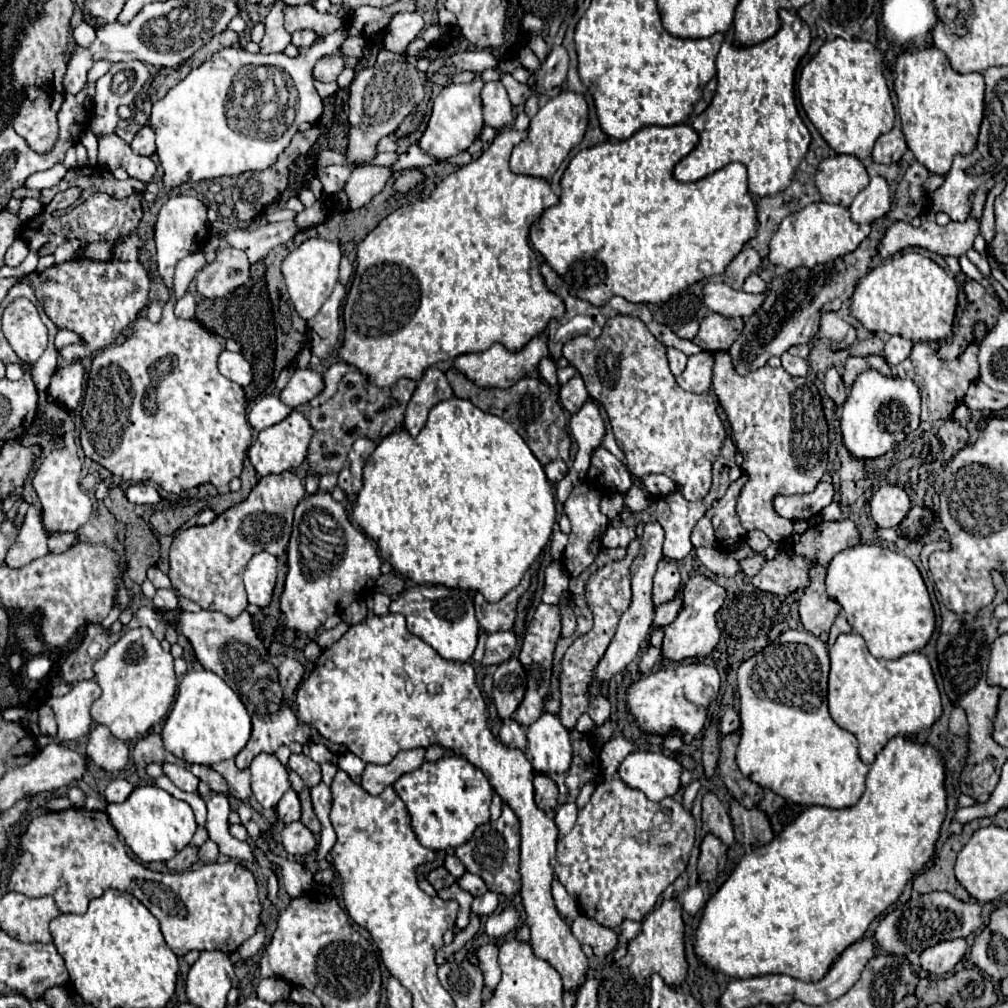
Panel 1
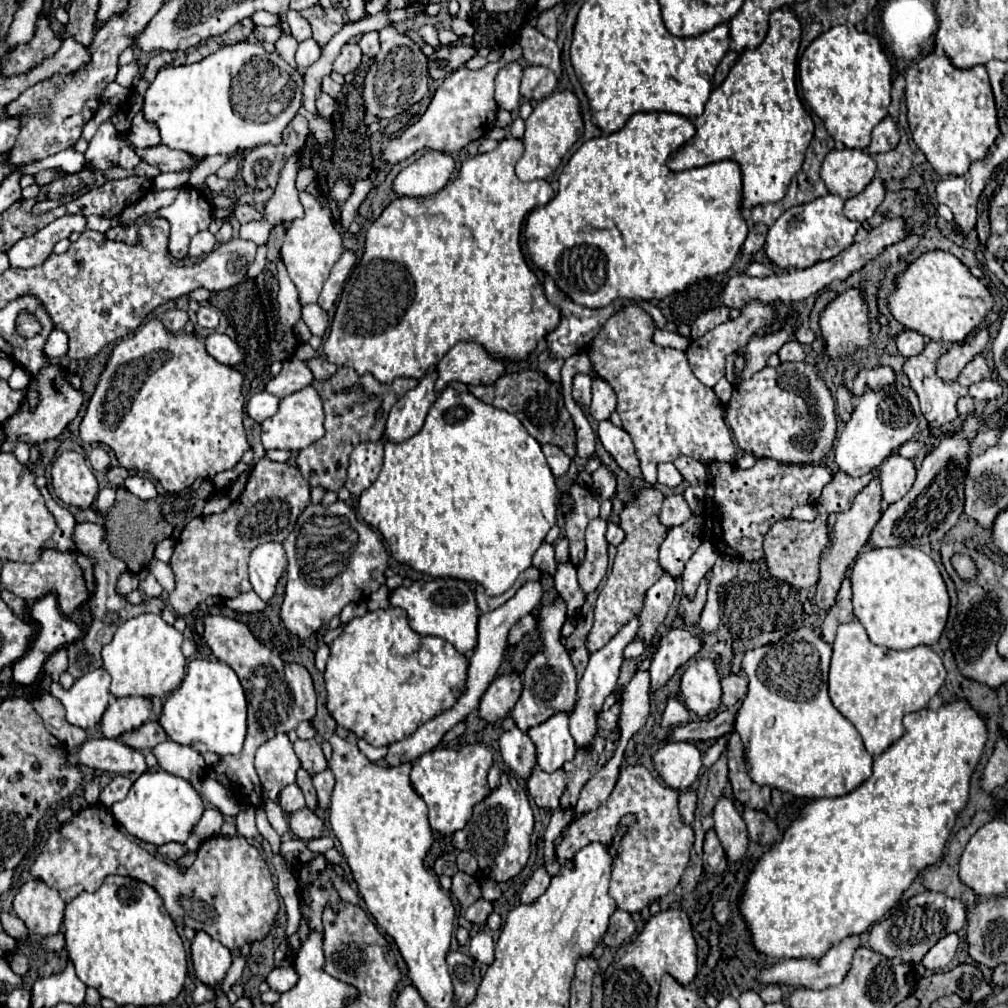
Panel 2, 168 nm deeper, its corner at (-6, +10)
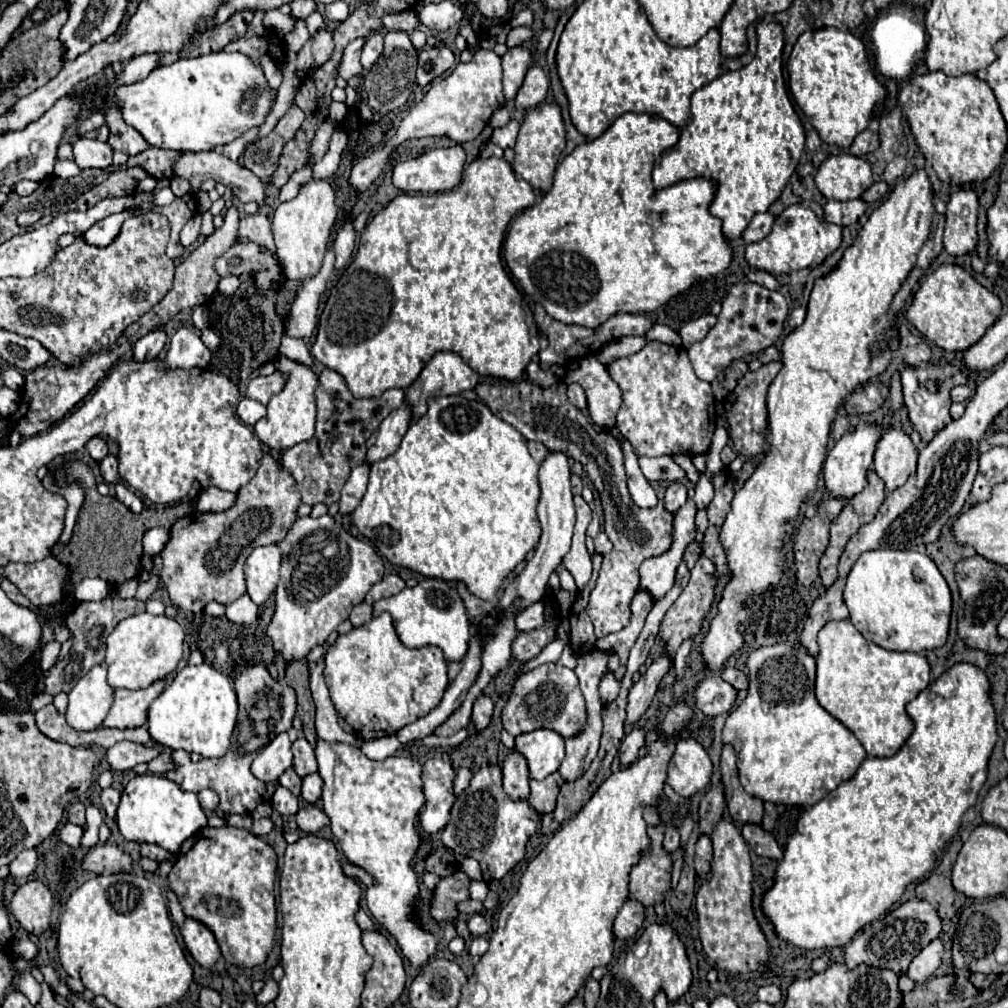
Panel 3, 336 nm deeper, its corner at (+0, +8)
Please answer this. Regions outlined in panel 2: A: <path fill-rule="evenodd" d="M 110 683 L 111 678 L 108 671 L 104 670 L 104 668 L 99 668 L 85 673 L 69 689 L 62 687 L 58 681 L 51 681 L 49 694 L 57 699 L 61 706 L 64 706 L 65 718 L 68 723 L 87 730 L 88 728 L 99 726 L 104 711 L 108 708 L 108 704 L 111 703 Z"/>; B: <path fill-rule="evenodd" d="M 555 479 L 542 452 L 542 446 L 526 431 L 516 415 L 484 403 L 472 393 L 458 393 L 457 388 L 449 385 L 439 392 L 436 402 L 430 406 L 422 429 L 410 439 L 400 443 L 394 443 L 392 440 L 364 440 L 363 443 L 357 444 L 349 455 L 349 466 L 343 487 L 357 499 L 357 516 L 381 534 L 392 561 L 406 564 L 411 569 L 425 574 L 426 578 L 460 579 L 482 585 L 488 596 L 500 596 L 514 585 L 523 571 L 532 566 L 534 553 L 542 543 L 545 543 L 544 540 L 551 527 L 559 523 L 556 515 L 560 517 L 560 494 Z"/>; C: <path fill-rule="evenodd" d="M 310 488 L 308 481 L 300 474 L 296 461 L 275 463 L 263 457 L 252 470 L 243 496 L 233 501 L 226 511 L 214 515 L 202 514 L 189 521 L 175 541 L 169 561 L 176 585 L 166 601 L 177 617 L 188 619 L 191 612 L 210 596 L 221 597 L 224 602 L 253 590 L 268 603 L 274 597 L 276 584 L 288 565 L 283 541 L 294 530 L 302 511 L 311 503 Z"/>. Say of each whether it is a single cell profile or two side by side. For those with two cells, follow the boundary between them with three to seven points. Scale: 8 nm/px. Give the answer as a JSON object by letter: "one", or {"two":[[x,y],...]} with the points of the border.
{"A":"one","B":{"two":[[384,441],[381,469],[375,479],[358,498]]},"C":{"two":[[282,544],[277,541],[264,541],[251,552],[248,557],[247,573],[252,589]]}}

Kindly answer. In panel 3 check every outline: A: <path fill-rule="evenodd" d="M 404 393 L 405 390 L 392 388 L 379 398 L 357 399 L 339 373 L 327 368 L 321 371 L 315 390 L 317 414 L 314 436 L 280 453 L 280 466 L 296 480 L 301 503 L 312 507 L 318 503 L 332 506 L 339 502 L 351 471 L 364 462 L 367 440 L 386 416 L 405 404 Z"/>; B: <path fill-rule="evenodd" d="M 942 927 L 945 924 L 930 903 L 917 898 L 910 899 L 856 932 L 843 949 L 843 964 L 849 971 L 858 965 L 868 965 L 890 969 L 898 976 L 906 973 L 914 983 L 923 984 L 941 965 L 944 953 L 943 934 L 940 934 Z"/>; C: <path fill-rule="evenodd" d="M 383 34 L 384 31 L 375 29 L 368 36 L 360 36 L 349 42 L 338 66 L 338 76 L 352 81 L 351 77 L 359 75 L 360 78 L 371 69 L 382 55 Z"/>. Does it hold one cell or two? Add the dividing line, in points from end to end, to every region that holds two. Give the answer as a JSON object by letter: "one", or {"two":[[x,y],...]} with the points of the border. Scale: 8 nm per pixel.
{"A":"one","B":{"two":[[941,937],[934,938],[909,963],[906,972]]},"C":{"two":[[366,37],[360,52],[360,61],[364,71]]}}

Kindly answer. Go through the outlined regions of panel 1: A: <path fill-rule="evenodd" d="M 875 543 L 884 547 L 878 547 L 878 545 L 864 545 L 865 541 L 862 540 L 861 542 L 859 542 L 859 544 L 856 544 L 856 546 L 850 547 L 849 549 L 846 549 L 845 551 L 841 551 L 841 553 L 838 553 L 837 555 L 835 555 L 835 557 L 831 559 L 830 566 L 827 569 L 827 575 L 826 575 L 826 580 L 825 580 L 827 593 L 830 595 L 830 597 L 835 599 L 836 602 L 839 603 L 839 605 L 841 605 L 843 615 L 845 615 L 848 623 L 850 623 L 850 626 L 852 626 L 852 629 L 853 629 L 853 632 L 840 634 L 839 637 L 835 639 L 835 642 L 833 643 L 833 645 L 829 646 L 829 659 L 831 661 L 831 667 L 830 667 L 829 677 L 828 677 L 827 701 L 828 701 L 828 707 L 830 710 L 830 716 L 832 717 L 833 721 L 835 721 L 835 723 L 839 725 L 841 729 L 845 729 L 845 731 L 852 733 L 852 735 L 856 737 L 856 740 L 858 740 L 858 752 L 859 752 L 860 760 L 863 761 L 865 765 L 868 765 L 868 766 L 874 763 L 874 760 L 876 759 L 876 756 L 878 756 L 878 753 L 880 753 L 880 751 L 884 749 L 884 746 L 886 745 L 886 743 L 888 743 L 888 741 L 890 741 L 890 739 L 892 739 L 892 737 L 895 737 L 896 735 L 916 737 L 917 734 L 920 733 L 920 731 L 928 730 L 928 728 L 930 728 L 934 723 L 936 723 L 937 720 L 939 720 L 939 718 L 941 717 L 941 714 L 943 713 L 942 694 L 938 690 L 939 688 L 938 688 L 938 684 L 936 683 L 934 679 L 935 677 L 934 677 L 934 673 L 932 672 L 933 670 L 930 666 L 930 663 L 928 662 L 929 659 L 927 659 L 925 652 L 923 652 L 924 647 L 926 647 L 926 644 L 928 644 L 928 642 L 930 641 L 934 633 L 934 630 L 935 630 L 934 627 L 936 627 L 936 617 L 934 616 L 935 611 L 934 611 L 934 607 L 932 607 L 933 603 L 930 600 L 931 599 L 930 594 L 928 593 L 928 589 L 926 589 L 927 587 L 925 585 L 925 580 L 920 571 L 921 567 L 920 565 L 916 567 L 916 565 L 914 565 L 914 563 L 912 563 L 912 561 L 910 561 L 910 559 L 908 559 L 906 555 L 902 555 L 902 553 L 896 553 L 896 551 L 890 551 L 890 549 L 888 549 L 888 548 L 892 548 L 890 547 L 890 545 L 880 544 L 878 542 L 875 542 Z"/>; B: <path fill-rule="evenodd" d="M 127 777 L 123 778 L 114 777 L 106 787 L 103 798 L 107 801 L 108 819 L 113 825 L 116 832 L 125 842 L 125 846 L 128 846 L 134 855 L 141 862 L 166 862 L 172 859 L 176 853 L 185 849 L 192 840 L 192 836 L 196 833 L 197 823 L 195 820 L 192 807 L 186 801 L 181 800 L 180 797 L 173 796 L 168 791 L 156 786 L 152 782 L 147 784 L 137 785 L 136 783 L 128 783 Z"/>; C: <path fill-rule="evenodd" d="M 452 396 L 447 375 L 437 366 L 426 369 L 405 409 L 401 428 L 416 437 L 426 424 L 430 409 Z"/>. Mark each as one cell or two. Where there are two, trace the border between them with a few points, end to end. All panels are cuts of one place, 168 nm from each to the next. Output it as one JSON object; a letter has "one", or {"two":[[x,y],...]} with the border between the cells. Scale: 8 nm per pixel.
{"A":{"two":[[853,632],[858,634],[867,649],[880,659],[898,658],[913,650],[922,651]]},"B":{"two":[[136,784],[122,802],[107,804]]},"C":"one"}

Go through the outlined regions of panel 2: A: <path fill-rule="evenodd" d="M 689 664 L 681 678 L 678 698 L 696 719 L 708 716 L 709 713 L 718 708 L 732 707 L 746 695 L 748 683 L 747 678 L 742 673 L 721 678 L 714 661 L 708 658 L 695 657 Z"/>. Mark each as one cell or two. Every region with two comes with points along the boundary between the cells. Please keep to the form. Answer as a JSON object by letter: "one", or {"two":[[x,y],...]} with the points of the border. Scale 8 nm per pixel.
{"A":{"two":[[721,678],[721,693],[721,707]]}}

